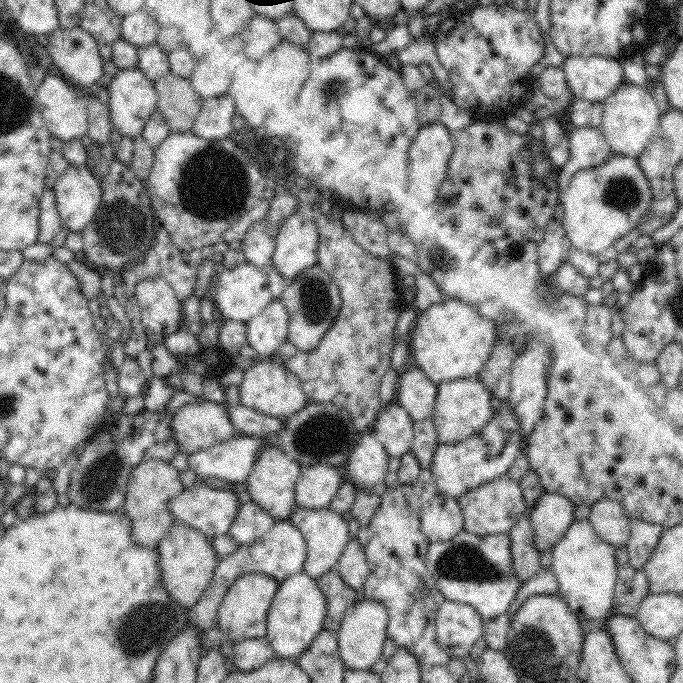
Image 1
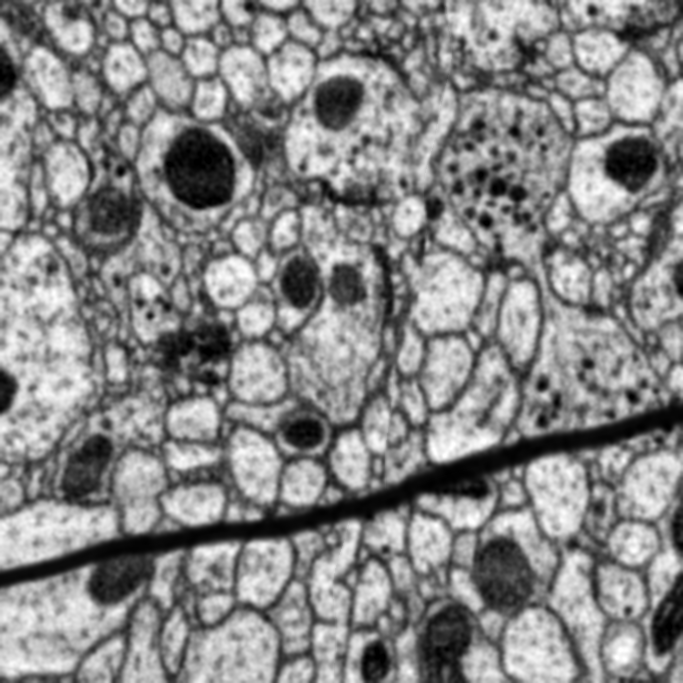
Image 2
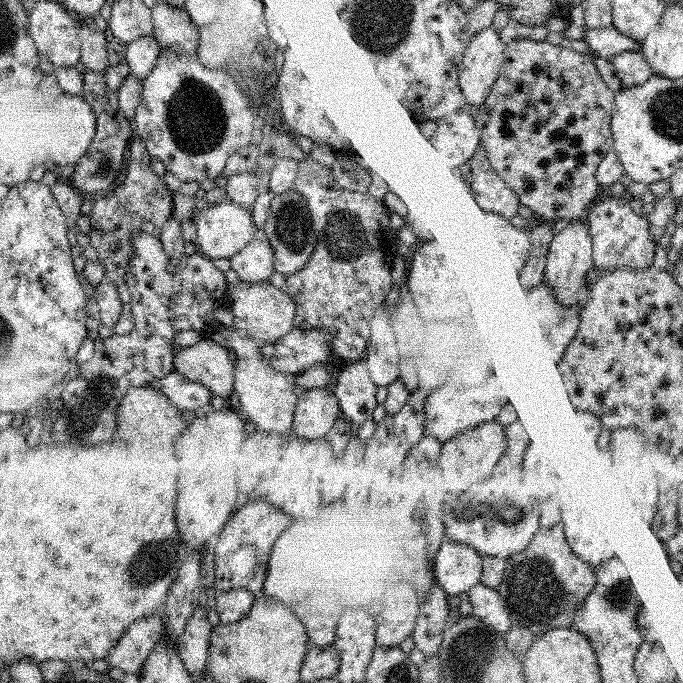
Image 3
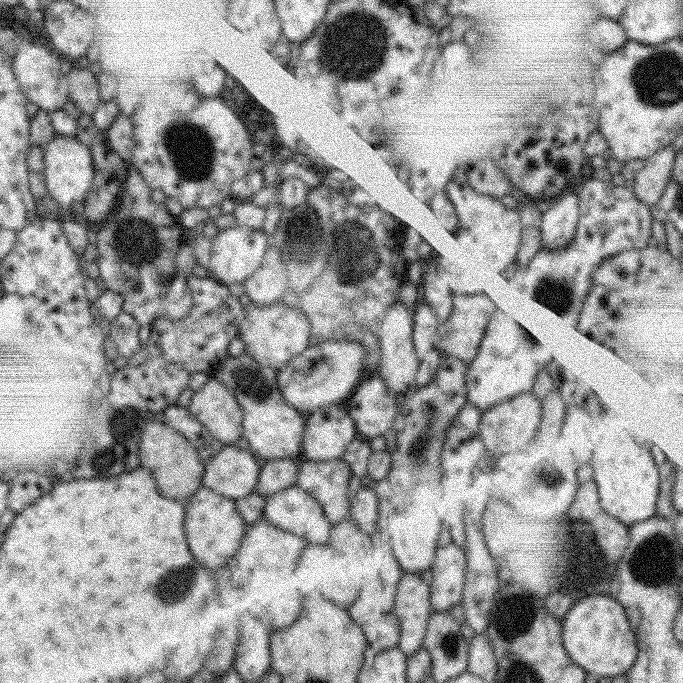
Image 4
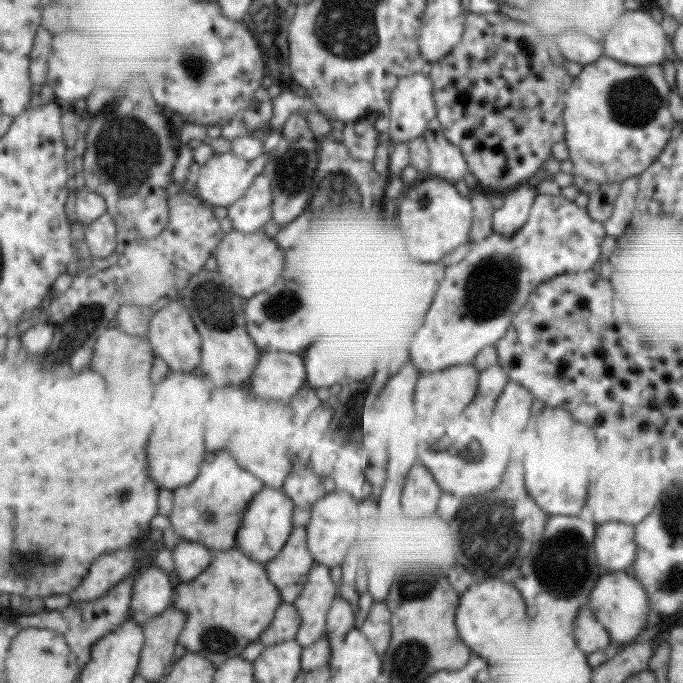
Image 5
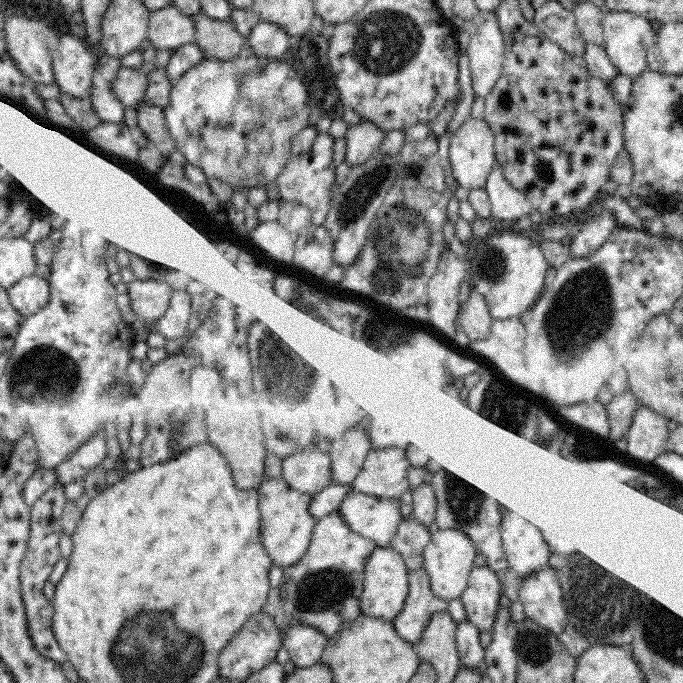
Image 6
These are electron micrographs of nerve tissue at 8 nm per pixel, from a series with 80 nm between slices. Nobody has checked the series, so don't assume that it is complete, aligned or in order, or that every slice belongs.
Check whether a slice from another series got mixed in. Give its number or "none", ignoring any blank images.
none

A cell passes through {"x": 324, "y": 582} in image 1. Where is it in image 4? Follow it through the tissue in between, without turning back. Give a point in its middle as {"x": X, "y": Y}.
{"x": 347, "y": 539}

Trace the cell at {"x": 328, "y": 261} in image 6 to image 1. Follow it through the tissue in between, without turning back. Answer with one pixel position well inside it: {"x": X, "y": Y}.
{"x": 266, "y": 333}

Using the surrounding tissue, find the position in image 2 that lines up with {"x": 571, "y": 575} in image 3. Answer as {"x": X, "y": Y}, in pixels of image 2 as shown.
{"x": 540, "y": 551}

